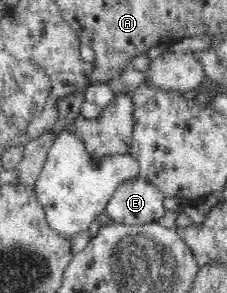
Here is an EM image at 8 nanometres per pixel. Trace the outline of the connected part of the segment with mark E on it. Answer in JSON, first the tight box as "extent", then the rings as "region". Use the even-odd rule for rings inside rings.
{"extent":[104,177,165,223],"region":[[[142,177],[127,180],[109,199],[104,212],[115,223],[155,223],[165,214],[162,192]]]}

